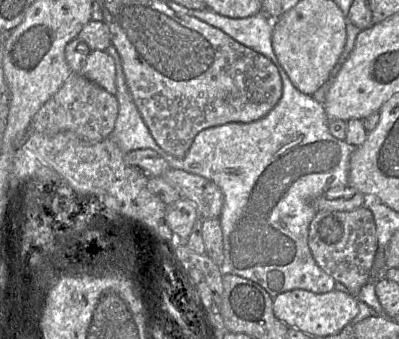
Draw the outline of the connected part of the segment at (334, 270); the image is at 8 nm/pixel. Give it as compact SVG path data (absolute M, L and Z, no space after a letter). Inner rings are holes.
M362 206L353 211L317 212L309 226L308 245L316 263L356 295L371 280L377 251L376 225L372 212Z

